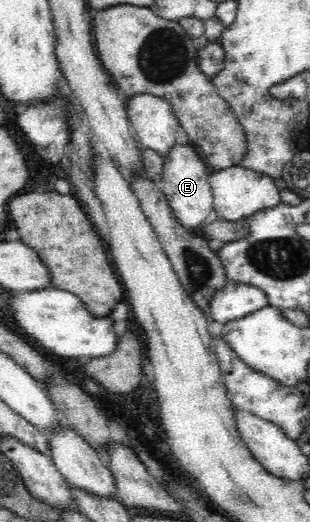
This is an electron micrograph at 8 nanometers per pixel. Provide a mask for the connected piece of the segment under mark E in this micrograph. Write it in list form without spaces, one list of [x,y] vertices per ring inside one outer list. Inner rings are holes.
[[[190,143],[174,146],[165,158],[163,176],[157,186],[169,202],[178,223],[188,230],[202,228],[204,220],[212,212],[213,192],[209,183],[209,175],[210,170],[194,151],[194,145]]]

